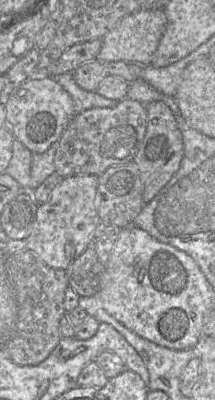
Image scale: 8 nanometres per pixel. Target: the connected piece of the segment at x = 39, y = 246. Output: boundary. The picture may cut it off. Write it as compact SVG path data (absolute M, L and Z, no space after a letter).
M83 174L64 177L48 199L39 204L34 226L25 241L27 249L34 251L49 267L65 270L85 251L100 223L95 205L98 176Z

